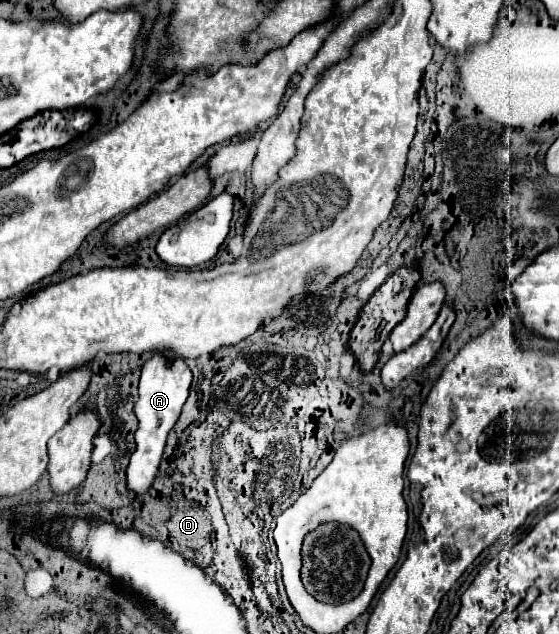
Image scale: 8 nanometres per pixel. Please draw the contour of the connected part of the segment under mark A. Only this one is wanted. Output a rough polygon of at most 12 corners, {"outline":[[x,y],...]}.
{"outline":[[183,359],[141,369],[127,489],[149,493],[191,387]]}

